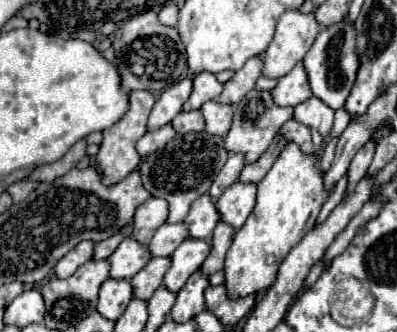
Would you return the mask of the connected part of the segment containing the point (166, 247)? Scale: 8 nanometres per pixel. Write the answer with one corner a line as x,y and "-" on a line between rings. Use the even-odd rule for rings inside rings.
183,222
179,224
163,224
151,242
147,244
147,250
151,256
171,256
173,250
187,238
187,226

